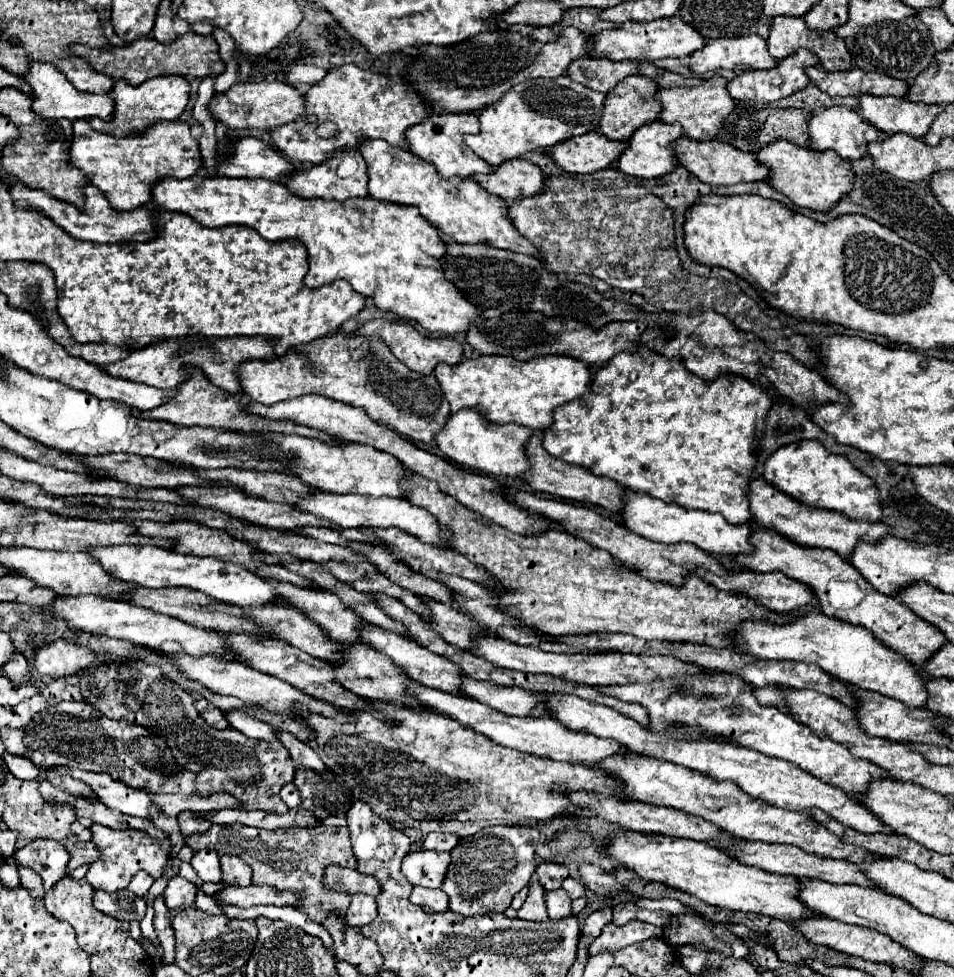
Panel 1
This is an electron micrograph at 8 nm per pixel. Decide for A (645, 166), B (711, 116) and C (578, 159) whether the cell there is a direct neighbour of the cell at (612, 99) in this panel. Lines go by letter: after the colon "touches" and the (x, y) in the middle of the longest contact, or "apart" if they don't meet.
A: touches (641, 126)
B: touches (657, 101)
C: touches (610, 138)

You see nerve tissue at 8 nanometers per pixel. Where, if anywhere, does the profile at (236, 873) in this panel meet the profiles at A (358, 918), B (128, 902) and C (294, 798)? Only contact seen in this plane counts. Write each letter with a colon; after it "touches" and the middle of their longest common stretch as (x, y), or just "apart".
A: apart
B: apart
C: apart

